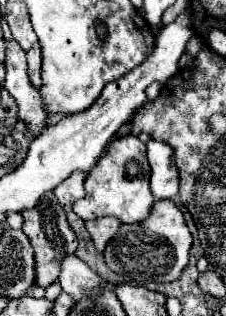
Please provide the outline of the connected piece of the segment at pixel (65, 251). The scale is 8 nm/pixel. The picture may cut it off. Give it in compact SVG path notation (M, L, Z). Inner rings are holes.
M46 192L42 196L42 200L38 200L38 204L34 208L24 210L22 216L24 216L22 232L30 238L34 254L36 254L38 286L46 288L54 280L58 280L58 276L60 276L60 262L62 262L62 258L66 258L66 256L76 252L78 240L76 240L76 234L72 232L72 228L70 228L70 224L66 220L64 206L58 204L58 200L54 200L54 192Z

